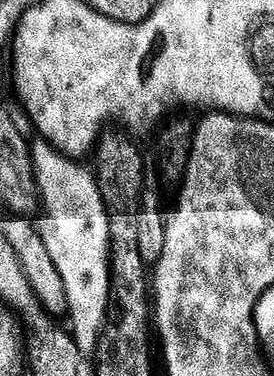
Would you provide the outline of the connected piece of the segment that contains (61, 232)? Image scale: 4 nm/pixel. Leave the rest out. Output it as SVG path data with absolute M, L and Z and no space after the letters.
M40 141L38 145L36 143L31 152L42 209L44 205L44 227L39 228L39 233L58 273L62 275L69 301L67 314L72 317L71 334L76 344L84 349L87 343L95 344L99 340L109 318L108 305L110 309L110 300L113 298L109 267L110 211L97 176L93 172L91 175L80 164L83 162L56 150L47 141Z

